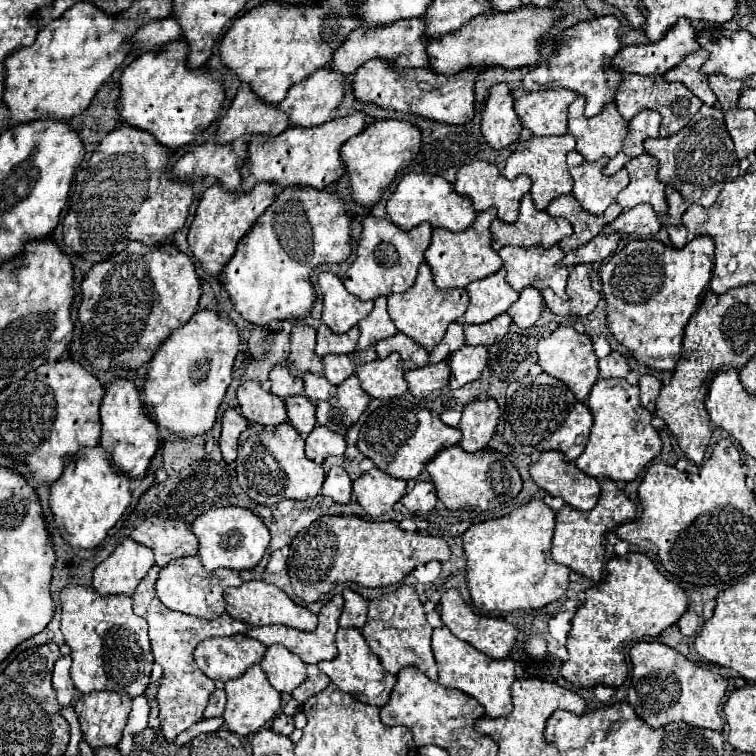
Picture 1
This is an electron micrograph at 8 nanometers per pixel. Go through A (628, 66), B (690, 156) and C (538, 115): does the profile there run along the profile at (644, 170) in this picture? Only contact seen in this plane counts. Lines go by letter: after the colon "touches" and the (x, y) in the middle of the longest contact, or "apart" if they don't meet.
A: apart
B: touches (657, 167)
C: apart

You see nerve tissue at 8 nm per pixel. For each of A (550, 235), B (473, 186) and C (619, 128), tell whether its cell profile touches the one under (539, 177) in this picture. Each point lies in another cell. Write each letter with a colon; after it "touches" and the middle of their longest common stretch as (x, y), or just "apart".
A: touches (533, 203)
B: touches (517, 176)
C: touches (574, 139)

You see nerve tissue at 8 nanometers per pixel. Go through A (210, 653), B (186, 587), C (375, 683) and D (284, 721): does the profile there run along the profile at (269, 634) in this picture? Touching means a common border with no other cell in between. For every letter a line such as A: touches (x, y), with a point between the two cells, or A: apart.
A: touches (255, 639)
B: apart
C: touches (335, 647)
D: apart

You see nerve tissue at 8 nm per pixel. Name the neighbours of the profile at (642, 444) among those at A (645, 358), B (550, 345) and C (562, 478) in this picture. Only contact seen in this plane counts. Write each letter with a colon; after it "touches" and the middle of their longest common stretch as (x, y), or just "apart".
A: apart
B: touches (591, 388)
C: touches (585, 473)

